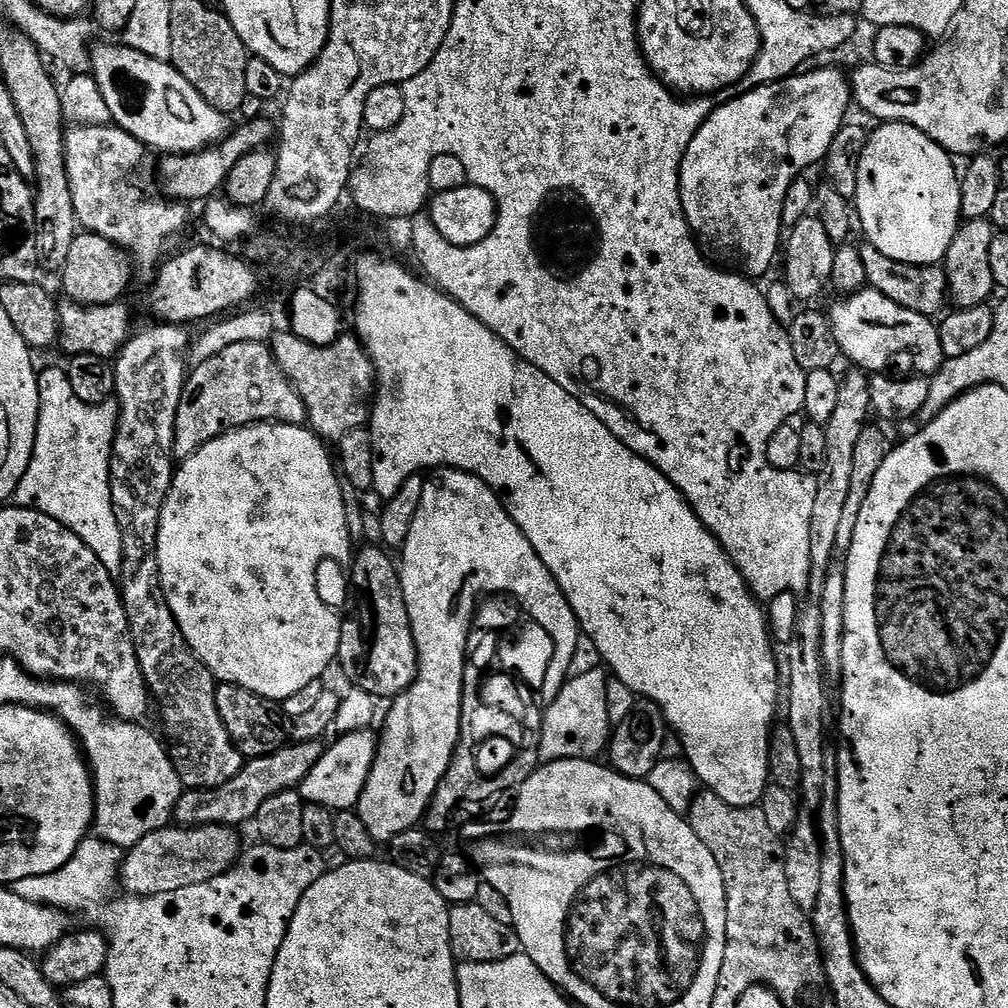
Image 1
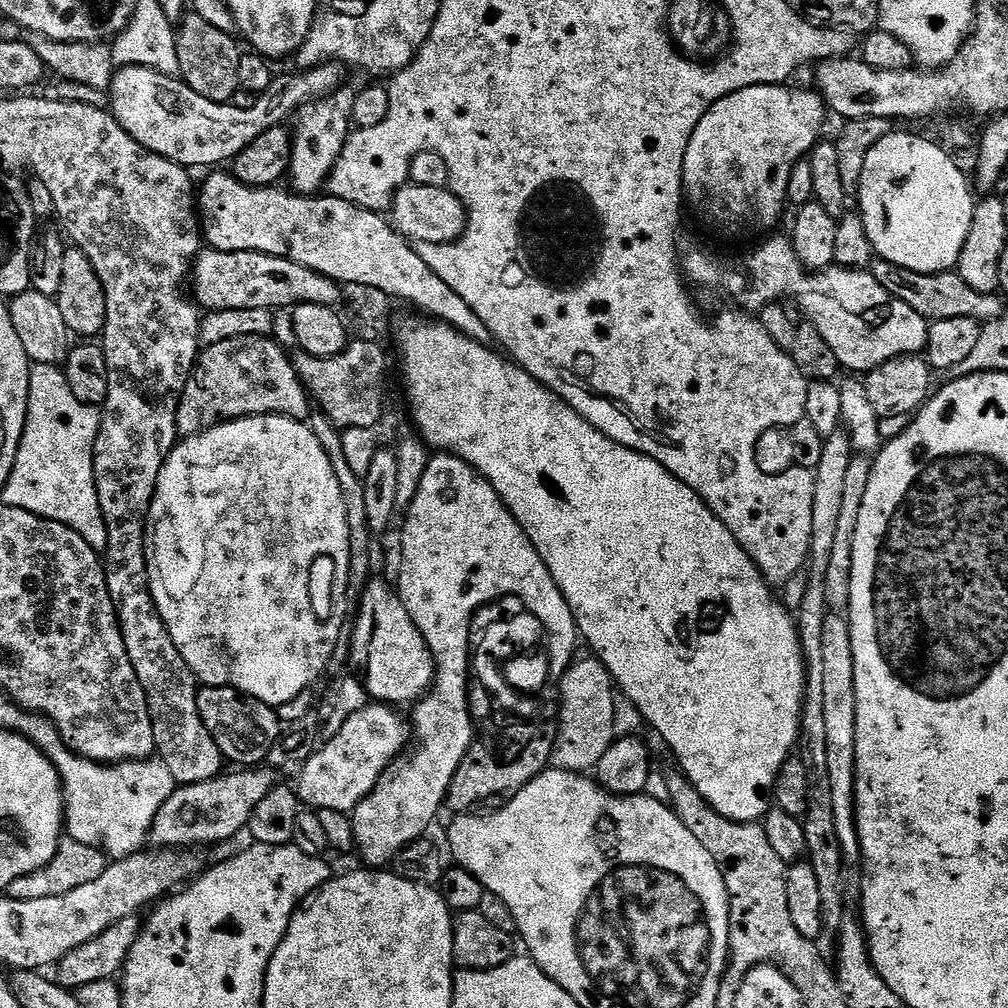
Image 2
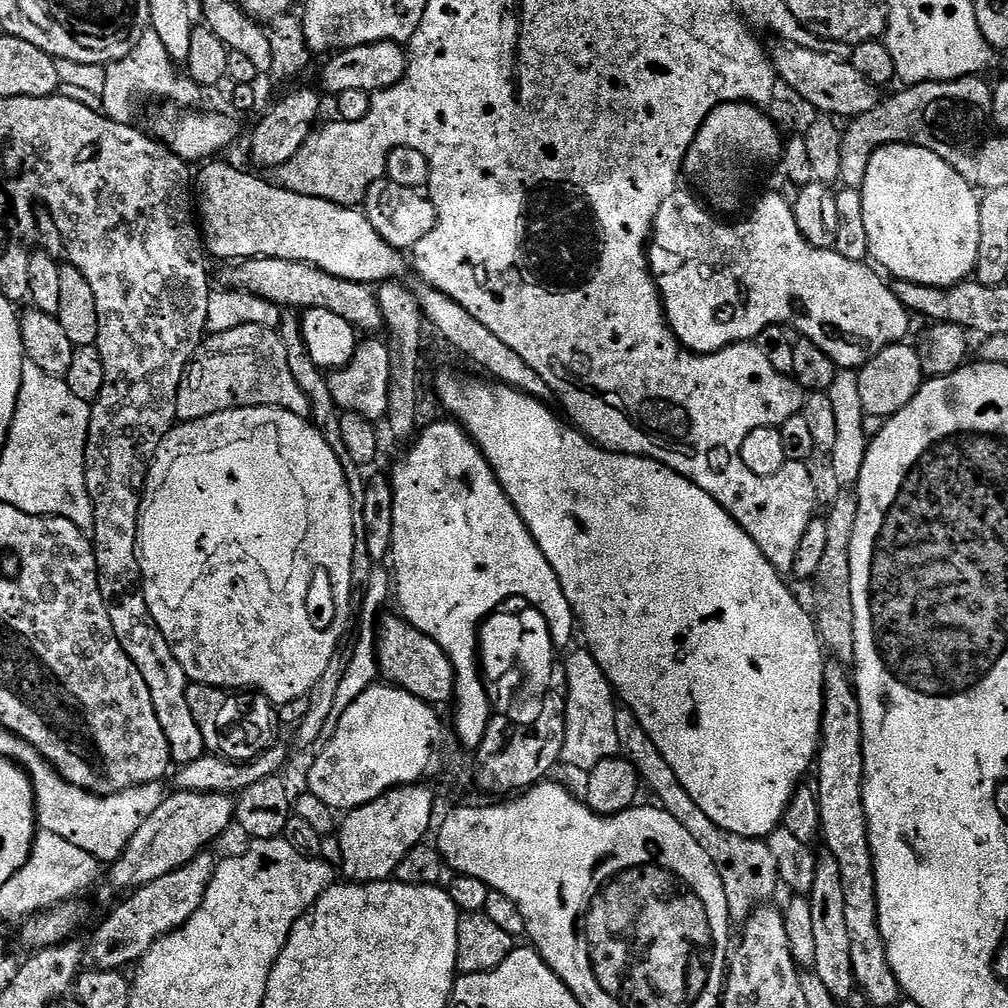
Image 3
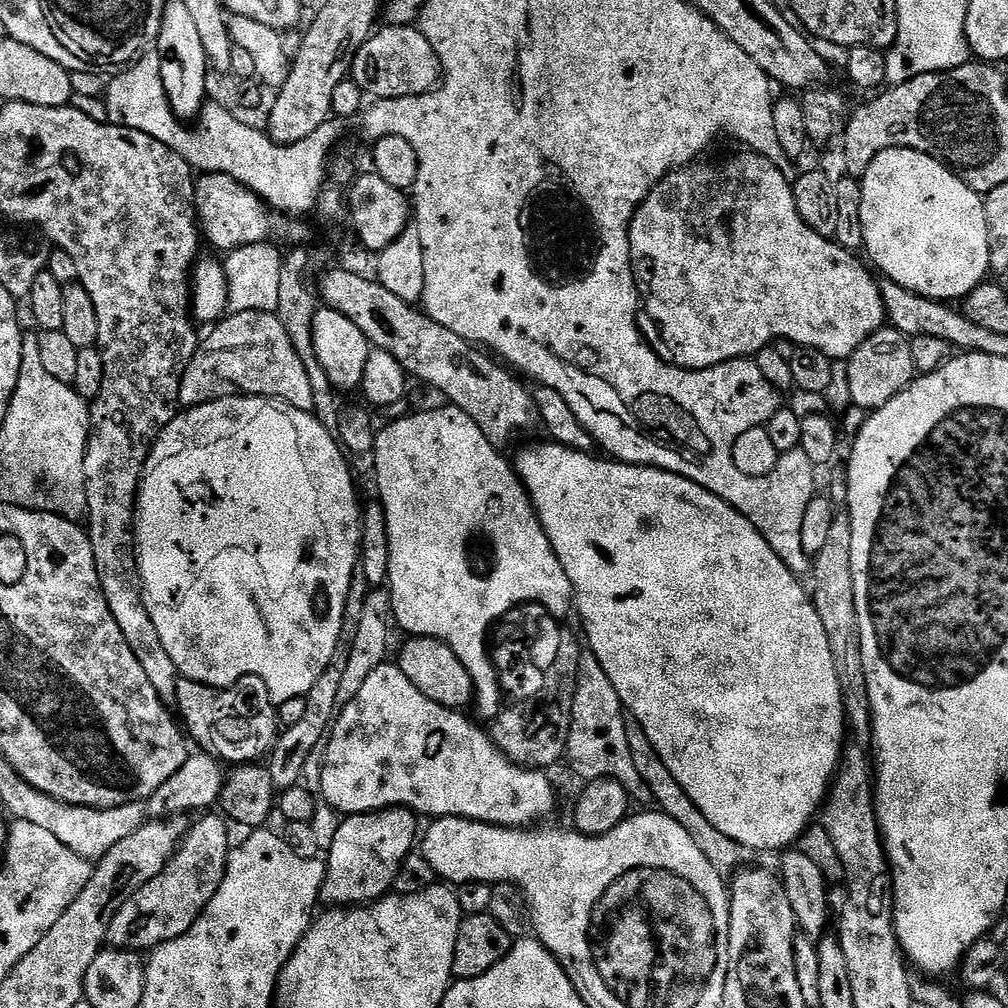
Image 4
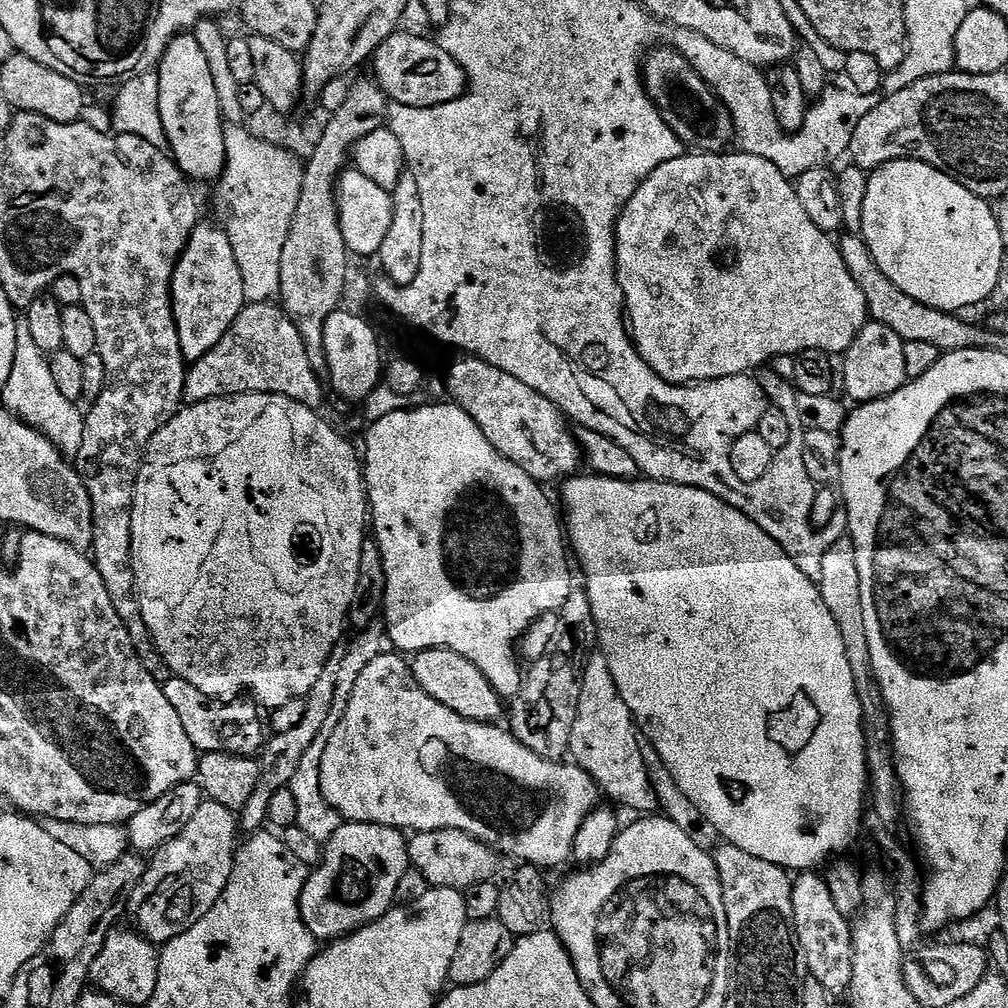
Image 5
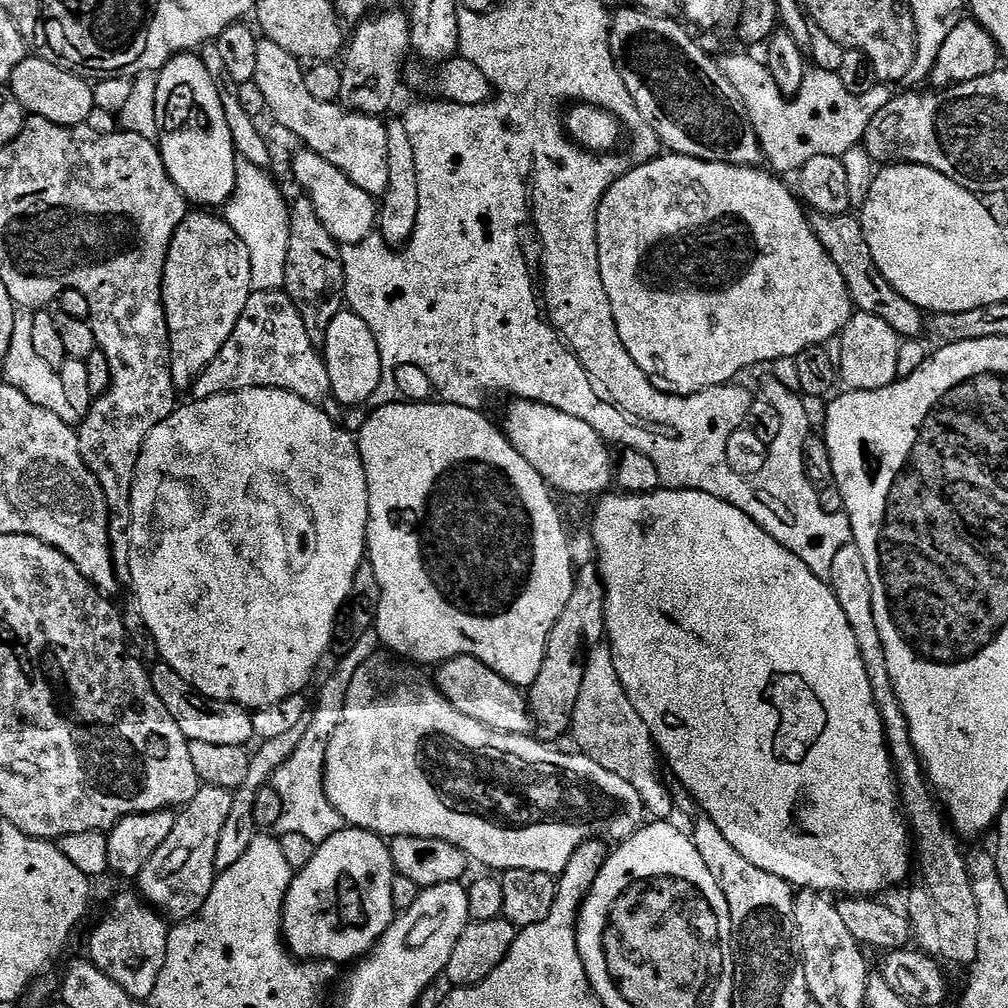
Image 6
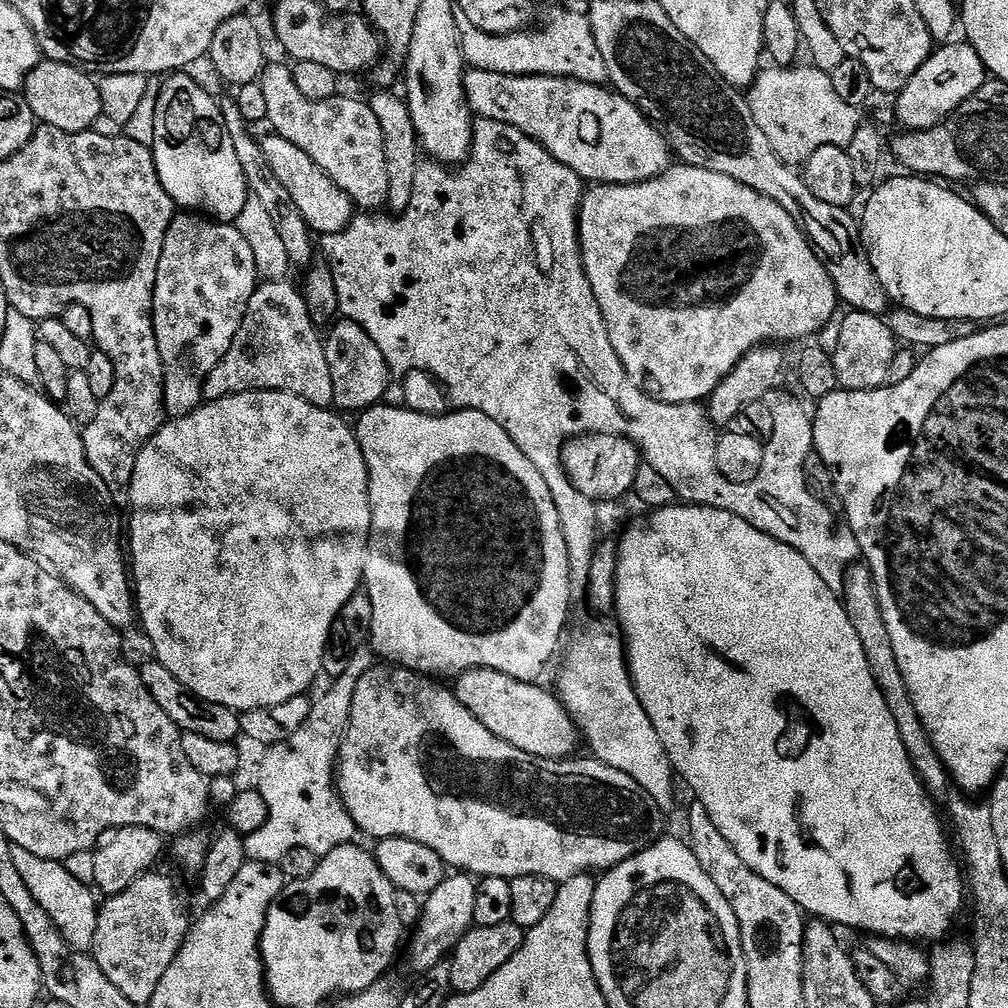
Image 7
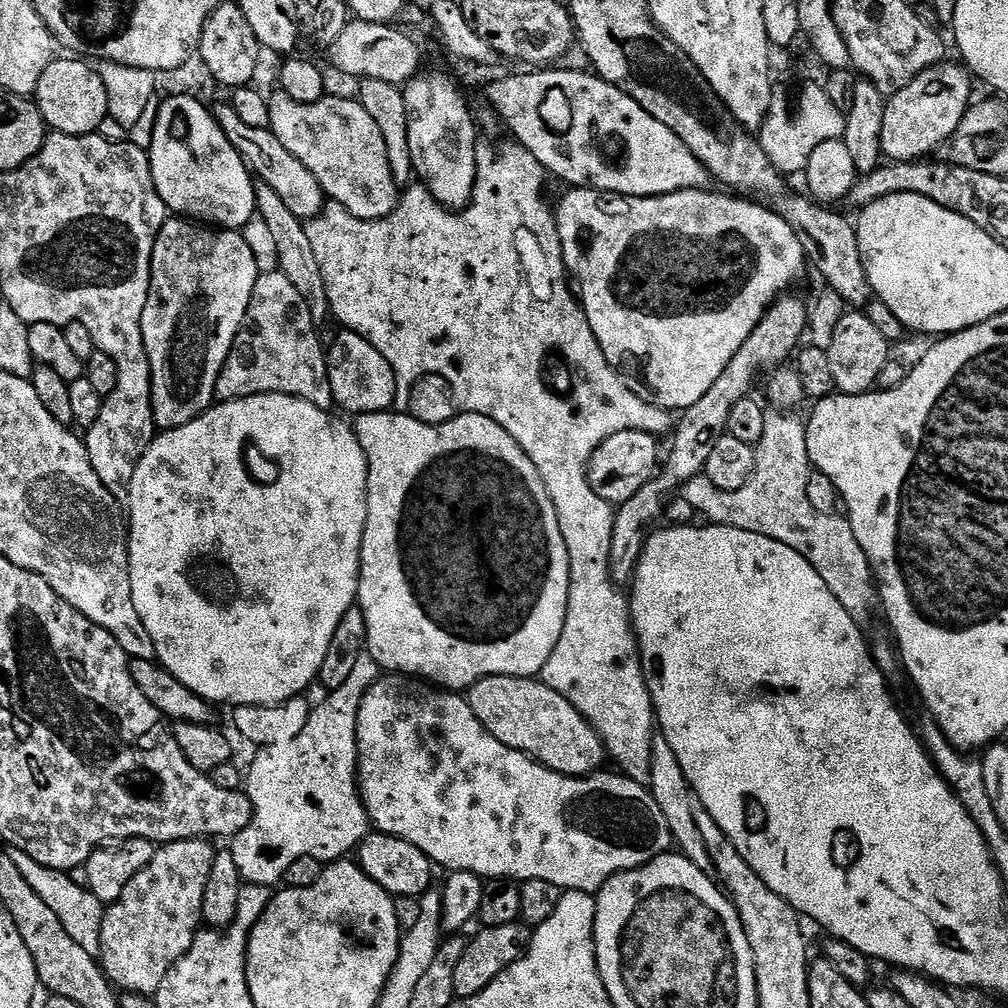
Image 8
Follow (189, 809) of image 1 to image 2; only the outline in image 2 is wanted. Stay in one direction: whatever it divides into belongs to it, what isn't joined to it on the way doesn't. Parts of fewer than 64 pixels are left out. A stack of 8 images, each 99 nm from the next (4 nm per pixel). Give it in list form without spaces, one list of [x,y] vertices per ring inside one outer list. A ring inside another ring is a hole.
[[[248,766],[243,770],[232,771],[236,772],[229,771],[206,782],[179,785],[176,791],[170,794],[170,798],[166,799],[165,804],[158,810],[157,817],[154,818],[151,843],[157,848],[188,850],[196,846],[192,844],[216,844],[219,840],[228,840],[231,836],[238,835],[240,831],[243,833],[254,814],[254,806],[258,806],[258,802],[266,798],[266,794],[272,788],[277,787],[277,773],[268,766]]]

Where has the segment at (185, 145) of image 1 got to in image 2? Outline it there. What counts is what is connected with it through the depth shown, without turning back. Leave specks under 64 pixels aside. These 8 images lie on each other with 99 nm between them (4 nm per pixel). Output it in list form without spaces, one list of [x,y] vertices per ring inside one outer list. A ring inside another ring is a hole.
[[[329,62],[327,64],[317,64],[315,66],[305,67],[304,72],[292,72],[289,76],[280,76],[280,74],[273,75],[270,86],[264,93],[259,97],[260,100],[257,104],[252,104],[249,108],[239,108],[236,102],[229,102],[226,104],[219,104],[214,102],[210,98],[202,98],[202,94],[198,94],[194,89],[185,84],[183,79],[177,78],[175,76],[167,76],[165,73],[160,73],[156,69],[147,68],[146,65],[126,65],[124,67],[117,67],[113,74],[112,85],[110,87],[110,111],[115,116],[118,123],[120,123],[123,128],[133,136],[139,144],[142,145],[146,150],[150,150],[154,154],[158,154],[162,158],[167,160],[172,160],[175,164],[182,164],[185,168],[189,170],[195,170],[195,168],[204,168],[207,164],[214,164],[210,166],[220,166],[220,164],[225,160],[225,162],[231,161],[235,158],[238,153],[242,150],[246,150],[246,146],[250,146],[250,142],[254,142],[254,138],[258,138],[258,134],[265,132],[267,128],[276,128],[285,123],[284,119],[295,117],[296,113],[299,111],[303,104],[308,104],[312,100],[320,100],[324,97],[330,95],[332,92],[336,92],[344,83],[344,72],[346,73],[345,65],[338,64],[335,62]]]

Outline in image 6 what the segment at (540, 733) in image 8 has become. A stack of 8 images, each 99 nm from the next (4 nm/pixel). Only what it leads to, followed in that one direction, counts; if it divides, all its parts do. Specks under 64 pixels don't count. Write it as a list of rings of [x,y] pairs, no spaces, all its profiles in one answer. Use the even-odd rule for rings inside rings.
[[[455,656],[443,661],[434,675],[434,683],[439,692],[454,706],[462,710],[466,718],[482,722],[482,726],[492,728],[495,732],[509,732],[523,736],[533,727],[525,693],[509,680],[503,680],[490,666],[486,666],[473,656]]]

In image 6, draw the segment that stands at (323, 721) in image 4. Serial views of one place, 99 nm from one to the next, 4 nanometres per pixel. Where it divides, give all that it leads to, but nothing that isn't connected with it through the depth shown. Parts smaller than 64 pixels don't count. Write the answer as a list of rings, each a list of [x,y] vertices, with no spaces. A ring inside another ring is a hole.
[[[303,727],[289,730],[281,734],[279,738],[270,738],[259,745],[257,752],[251,753],[250,774],[246,774],[246,782],[232,792],[232,805],[230,806],[230,818],[226,818],[226,826],[222,826],[222,838],[218,838],[218,854],[216,855],[217,869],[226,869],[246,854],[252,840],[257,839],[258,829],[254,818],[254,806],[258,798],[258,790],[269,787],[270,781],[284,763],[298,750],[298,742],[302,742]]]

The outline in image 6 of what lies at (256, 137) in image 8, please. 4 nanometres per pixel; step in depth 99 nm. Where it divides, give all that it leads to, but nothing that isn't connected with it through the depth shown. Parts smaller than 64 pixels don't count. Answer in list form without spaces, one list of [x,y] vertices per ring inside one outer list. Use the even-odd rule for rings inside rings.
[[[300,150],[292,160],[292,172],[296,180],[308,191],[312,199],[311,211],[322,222],[322,226],[330,233],[337,244],[343,246],[362,242],[373,235],[378,228],[378,200],[366,190],[354,186],[338,166],[332,164],[327,156],[320,156],[317,152]]]

